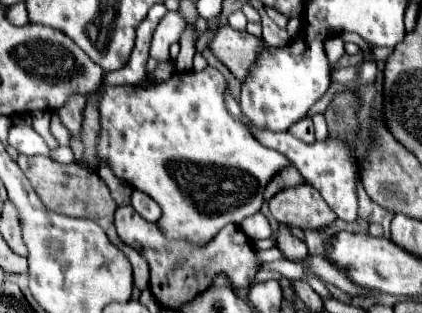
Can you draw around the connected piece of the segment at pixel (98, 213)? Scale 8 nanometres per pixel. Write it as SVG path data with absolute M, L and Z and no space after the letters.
M20 155L18 157L18 167L22 169L22 173L30 179L30 183L34 185L34 191L38 193L38 197L42 199L42 203L60 213L60 215L66 215L66 217L82 217L82 219L94 219L108 235L108 239L122 249L122 253L128 257L128 261L132 263L132 269L134 269L134 285L144 291L148 289L148 283L150 283L150 269L146 265L146 261L142 261L142 255L134 249L130 249L128 245L124 245L120 241L120 237L116 235L116 229L114 229L114 211L116 211L116 203L114 199L110 197L110 191L106 187L106 183L96 175L96 173L90 173L86 169L82 169L80 165L60 165L56 161L52 161L50 157L28 157L28 155Z

